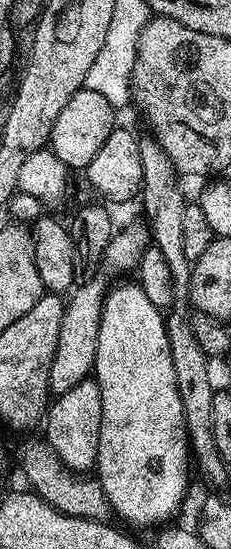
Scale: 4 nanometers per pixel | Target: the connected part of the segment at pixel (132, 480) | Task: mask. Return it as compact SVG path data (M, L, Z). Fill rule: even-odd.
M130 281L116 291L111 290L102 302L102 316L100 317L100 333L96 345L96 361L92 372L100 389L100 401L102 402L102 420L100 421L100 445L98 446L98 462L96 464L96 478L102 491L106 495L109 510L114 511L123 519L121 522L135 523L138 527L150 527L153 523L162 523L170 519L178 511L182 498L186 495L186 478L192 475L192 452L190 440L186 433L184 421L184 405L180 401L180 389L176 389L176 369L172 369L172 349L168 345L168 333L166 332L167 320L162 320L163 312L148 297L144 297L144 289L137 282Z

